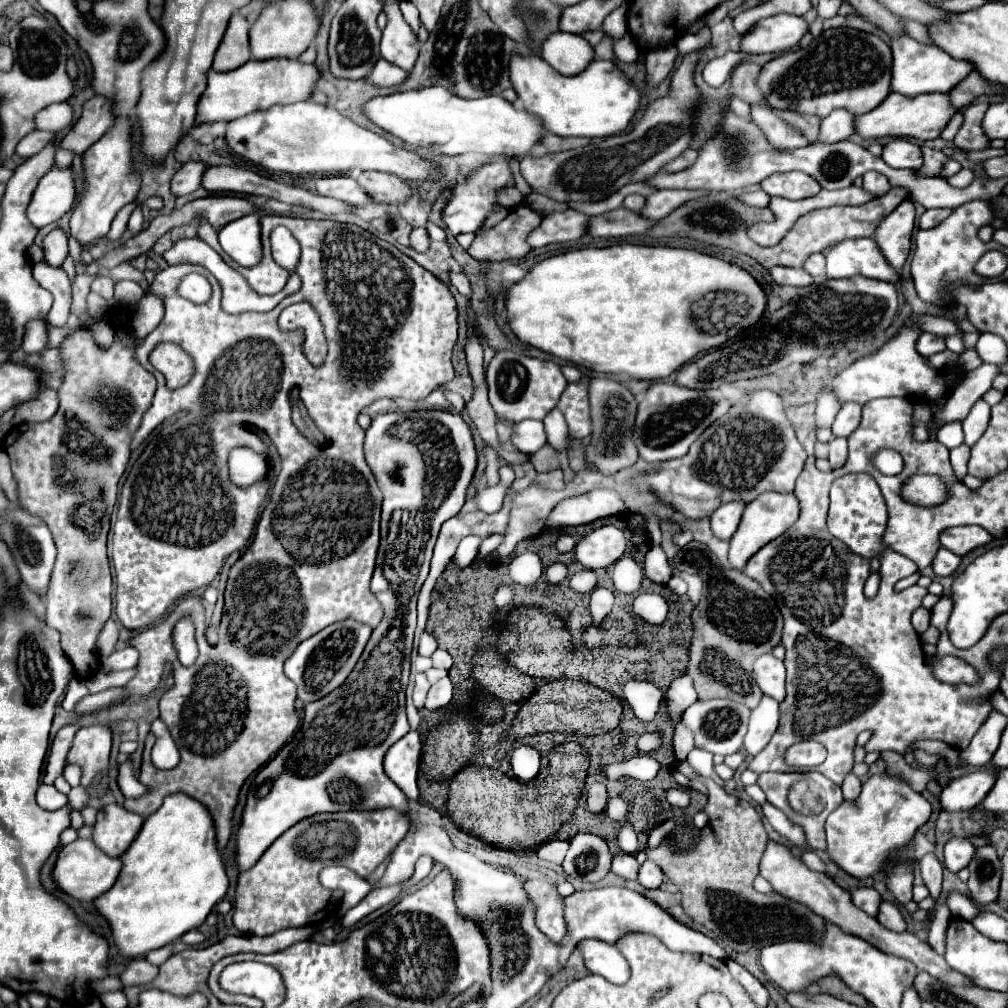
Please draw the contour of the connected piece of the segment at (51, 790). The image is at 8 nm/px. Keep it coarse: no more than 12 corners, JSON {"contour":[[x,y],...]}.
{"contour":[[40,784],[36,802],[44,810],[68,804],[66,794]]}

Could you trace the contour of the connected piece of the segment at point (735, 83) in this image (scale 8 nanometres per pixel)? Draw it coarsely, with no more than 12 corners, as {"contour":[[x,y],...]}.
{"contour":[[752,62],[736,66],[730,94],[748,104],[760,102],[760,70]]}

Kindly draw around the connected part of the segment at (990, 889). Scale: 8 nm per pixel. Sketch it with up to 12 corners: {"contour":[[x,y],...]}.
{"contour":[[992,846],[976,848],[968,864],[970,898],[996,902],[1000,858]]}

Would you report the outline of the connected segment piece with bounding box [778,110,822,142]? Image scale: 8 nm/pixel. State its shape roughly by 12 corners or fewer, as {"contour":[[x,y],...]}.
{"contour":[[778,112],[810,140],[818,140],[820,118],[800,112]]}

